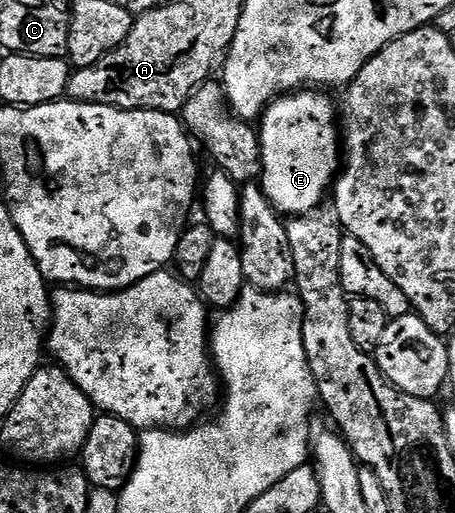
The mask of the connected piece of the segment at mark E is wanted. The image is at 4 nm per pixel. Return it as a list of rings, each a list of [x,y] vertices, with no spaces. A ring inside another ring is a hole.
[[[301,89],[287,97],[277,98],[264,110],[259,120],[262,169],[258,182],[281,216],[309,215],[311,211],[317,210],[325,202],[324,194],[327,191],[329,194],[342,166],[342,135],[337,127],[338,107],[337,104],[335,107],[324,95],[327,94],[316,89]]]

